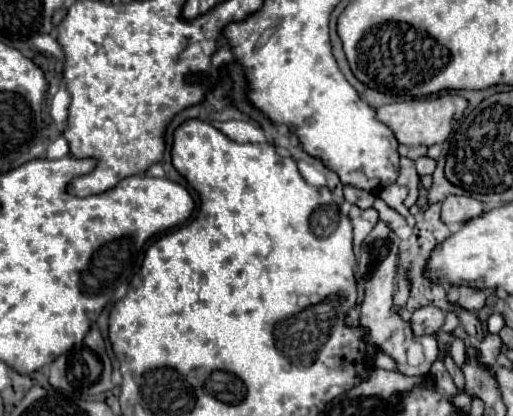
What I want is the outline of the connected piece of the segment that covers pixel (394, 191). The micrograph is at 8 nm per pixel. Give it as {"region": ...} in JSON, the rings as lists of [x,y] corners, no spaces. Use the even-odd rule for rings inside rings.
{"region":[[[389,185],[389,187],[381,189],[379,195],[381,195],[381,199],[383,199],[391,209],[395,209],[397,213],[401,213],[401,215],[405,217],[407,225],[411,225],[411,227],[415,225],[413,215],[411,215],[409,209],[403,205],[403,199],[407,197],[407,189],[405,189],[405,187],[401,187],[401,185]]]}

